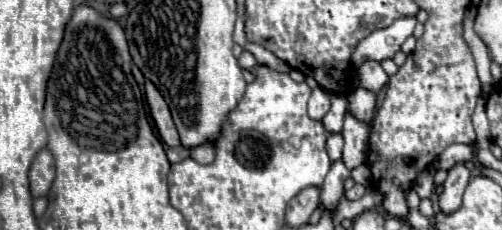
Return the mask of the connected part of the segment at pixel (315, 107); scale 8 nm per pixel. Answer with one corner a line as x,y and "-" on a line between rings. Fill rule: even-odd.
316,87
308,101
308,115
312,119
322,119
330,109
330,95
322,87

